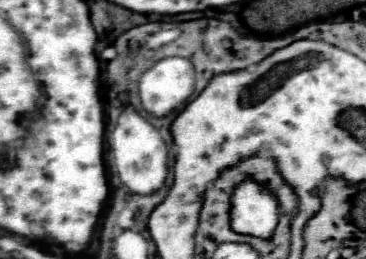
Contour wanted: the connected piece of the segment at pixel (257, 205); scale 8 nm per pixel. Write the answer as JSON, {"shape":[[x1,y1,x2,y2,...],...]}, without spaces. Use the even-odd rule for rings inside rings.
{"shape":[[244,179,232,195,232,229,268,239,278,223,278,201,262,185]]}

